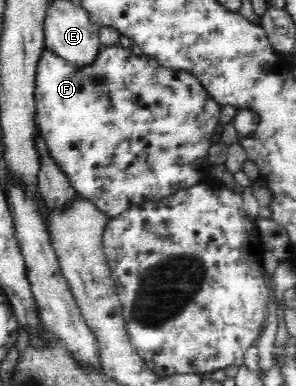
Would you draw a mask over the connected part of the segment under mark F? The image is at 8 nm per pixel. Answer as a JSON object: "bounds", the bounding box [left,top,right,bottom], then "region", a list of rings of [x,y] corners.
{"bounds":[35,44,221,218],"region":[[[120,44],[116,46],[101,45],[95,58],[85,68],[71,67],[62,58],[55,56],[48,50],[43,50],[39,64],[37,64],[35,82],[35,105],[37,105],[37,110],[35,110],[37,120],[35,121],[39,125],[40,138],[44,140],[49,156],[65,173],[65,176],[78,194],[95,205],[95,208],[107,218],[115,218],[118,214],[140,205],[141,202],[165,198],[175,194],[179,189],[193,186],[203,180],[205,174],[212,171],[213,165],[209,162],[209,148],[213,144],[211,137],[220,131],[221,105],[215,102],[197,78],[186,70],[165,68],[147,55],[133,55],[129,49],[123,48]]]}

